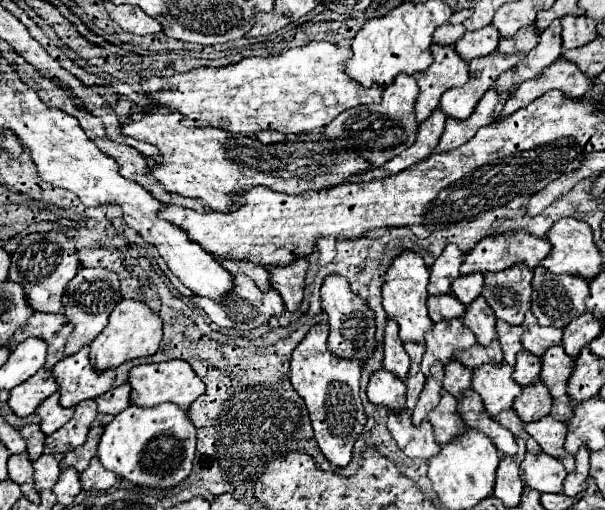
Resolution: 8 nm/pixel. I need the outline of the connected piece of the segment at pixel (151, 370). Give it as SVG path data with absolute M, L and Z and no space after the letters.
M173 359L173 361L165 361L165 363L151 363L151 365L147 365L147 363L137 365L129 371L129 385L131 385L131 401L139 407L155 407L159 403L171 401L171 403L179 405L183 411L187 411L187 407L199 395L205 393L203 381L195 375L191 365L181 359Z

